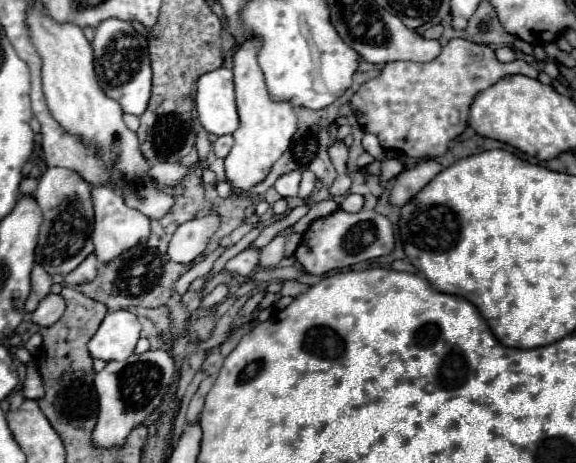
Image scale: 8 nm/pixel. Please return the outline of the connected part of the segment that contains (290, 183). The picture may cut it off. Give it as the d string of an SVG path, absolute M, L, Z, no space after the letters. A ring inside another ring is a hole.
M298 171L286 173L276 181L276 191L286 199L286 197L298 197L298 187L300 187L300 179L302 175Z

